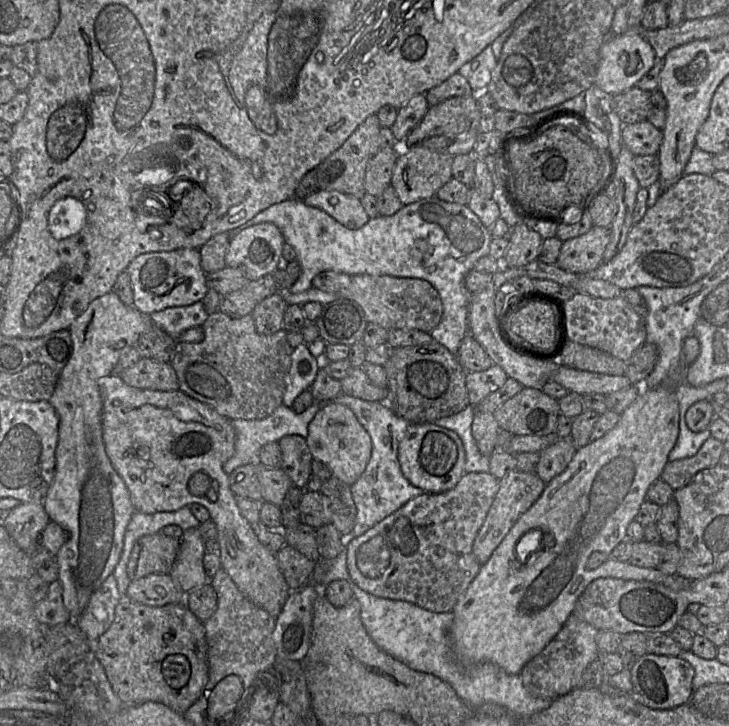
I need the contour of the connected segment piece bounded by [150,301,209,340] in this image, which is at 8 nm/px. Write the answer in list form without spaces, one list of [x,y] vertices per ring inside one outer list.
[[[201,301],[189,306],[170,307],[150,314],[155,326],[175,340],[178,340],[186,330],[202,326],[208,316]]]

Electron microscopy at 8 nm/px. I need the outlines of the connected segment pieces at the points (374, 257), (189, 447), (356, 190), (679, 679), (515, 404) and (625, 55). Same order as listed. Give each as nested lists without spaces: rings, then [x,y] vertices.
[[[432,196],[430,198],[424,198],[421,200],[418,200],[411,204],[403,205],[403,207],[397,211],[395,214],[391,216],[381,216],[375,218],[370,218],[369,221],[361,228],[356,230],[351,230],[340,224],[338,221],[336,221],[334,218],[332,218],[329,214],[327,214],[325,211],[316,208],[308,206],[304,203],[303,200],[298,200],[294,198],[287,199],[285,201],[276,203],[271,205],[270,207],[264,209],[263,211],[256,214],[252,219],[247,221],[246,223],[242,224],[241,226],[230,230],[228,232],[223,233],[229,233],[231,237],[234,237],[237,233],[252,227],[254,225],[260,224],[260,223],[272,223],[274,224],[282,233],[284,241],[286,244],[291,245],[297,256],[297,262],[299,263],[301,267],[301,274],[298,277],[298,279],[295,281],[295,283],[288,289],[289,292],[293,294],[289,294],[288,296],[283,296],[283,299],[286,301],[288,306],[290,305],[299,305],[303,306],[304,304],[308,302],[319,302],[322,305],[327,305],[333,301],[336,301],[340,299],[337,295],[332,293],[323,292],[317,288],[312,287],[312,279],[319,273],[322,273],[324,271],[334,271],[338,273],[346,273],[350,275],[356,275],[356,274],[368,274],[368,275],[374,275],[374,276],[393,276],[393,277],[405,277],[405,278],[417,278],[422,279],[427,282],[429,282],[439,293],[442,305],[443,305],[443,314],[440,323],[437,327],[435,327],[429,334],[432,336],[433,340],[435,342],[440,343],[441,345],[445,346],[450,352],[456,354],[457,350],[460,347],[460,344],[463,340],[463,338],[469,333],[468,328],[468,311],[469,311],[469,305],[472,297],[472,293],[469,292],[465,286],[464,279],[467,273],[474,268],[475,262],[483,257],[489,255],[489,248],[490,248],[490,242],[493,238],[491,235],[490,229],[483,225],[483,223],[480,221],[478,216],[466,205],[466,204],[458,204],[453,202],[447,202],[439,199],[437,196]]]
[[[119,376],[102,377],[98,385],[103,402],[105,450],[114,469],[123,479],[136,512],[151,514],[176,511],[194,503],[205,507],[210,519],[216,524],[221,568],[245,597],[276,619],[288,598],[290,588],[275,553],[260,543],[252,526],[241,515],[237,498],[229,487],[228,474],[223,466],[234,454],[235,431],[231,420],[179,390],[167,392],[139,389],[125,384]]]
[[[377,115],[369,116],[347,140],[326,157],[316,168],[319,190],[336,190],[361,198],[366,193],[364,177],[369,160],[380,150],[380,129]]]
[[[647,654],[636,659],[629,671],[632,695],[641,704],[652,709],[671,709],[689,702],[693,694],[695,670],[690,663],[678,656]]]
[[[523,387],[497,408],[493,415],[500,430],[513,435],[555,435],[561,415],[558,400],[541,389]]]
[[[630,30],[621,35],[610,34],[603,42],[594,85],[610,95],[620,94],[637,85],[656,61],[654,49],[642,30]]]

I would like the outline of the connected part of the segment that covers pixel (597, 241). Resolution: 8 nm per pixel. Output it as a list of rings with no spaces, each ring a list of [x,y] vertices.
[[[594,225],[587,233],[563,241],[556,264],[574,273],[595,269],[603,263],[610,237],[610,226]]]

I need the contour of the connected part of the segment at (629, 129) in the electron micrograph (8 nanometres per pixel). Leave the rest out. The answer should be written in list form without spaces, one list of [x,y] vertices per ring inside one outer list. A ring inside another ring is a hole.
[[[648,120],[633,124],[623,124],[621,130],[622,145],[633,155],[658,154],[662,140],[662,130],[656,128]]]

